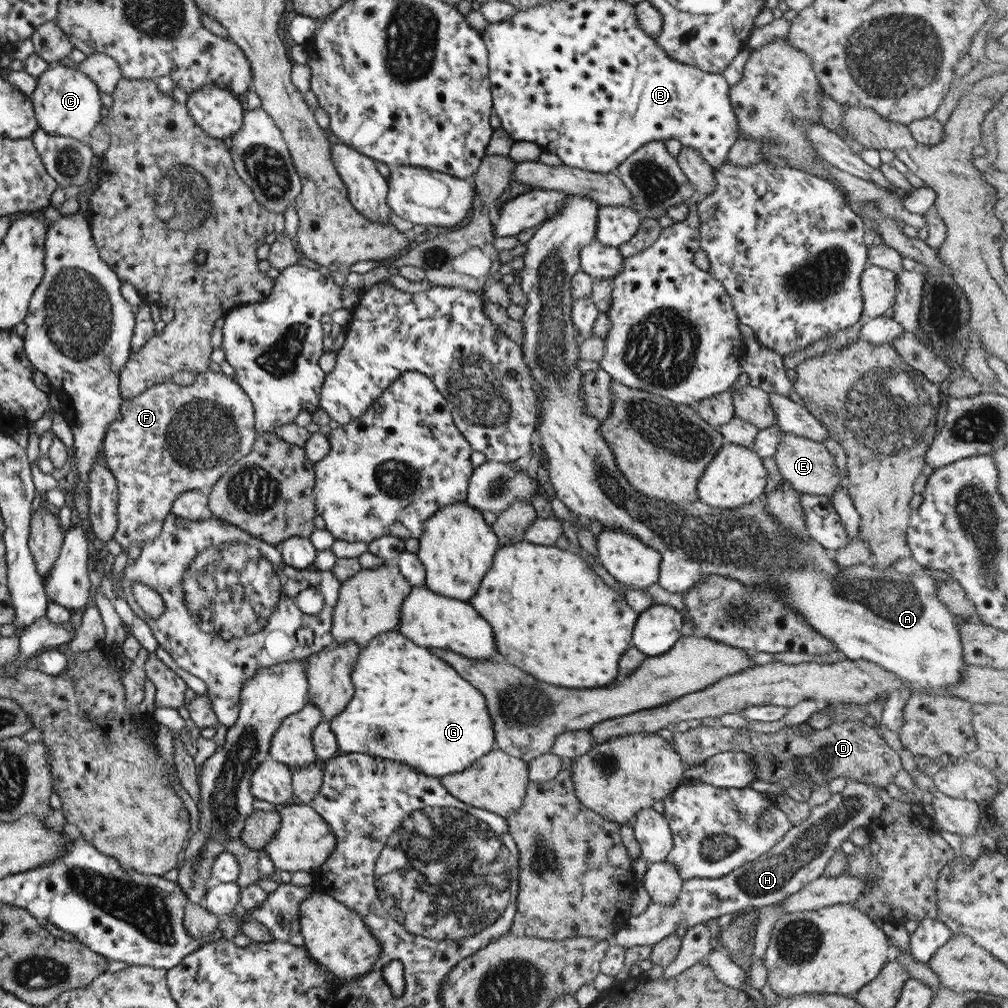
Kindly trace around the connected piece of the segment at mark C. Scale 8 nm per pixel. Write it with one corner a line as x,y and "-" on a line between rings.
49,64
36,78
34,91
28,95
36,124
51,136
65,136
87,145
89,134
99,121
102,104
95,83
78,69

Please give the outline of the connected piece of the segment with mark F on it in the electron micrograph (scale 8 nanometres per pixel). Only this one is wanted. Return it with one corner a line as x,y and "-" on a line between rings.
209,369
205,372
197,373
194,377
193,384
190,386
177,386
177,384
168,381
163,384
155,384
130,400
122,400
119,405
119,416
113,422
109,423
101,448
106,466
113,473
115,484
117,485
117,527
115,527
116,531
113,532
113,539
122,548
126,549
131,542
135,542
135,544
141,546
143,541
155,538
159,534
159,531
161,531
161,527
163,527
163,519
171,512
171,503
173,503
175,497
179,493
191,489
207,493
213,486
213,483
219,480
219,477
229,466
232,466
239,458
248,454
250,448
253,446
256,433
254,428
254,410
251,402
243,393
243,390
234,382
234,378
227,377
221,372
214,372

